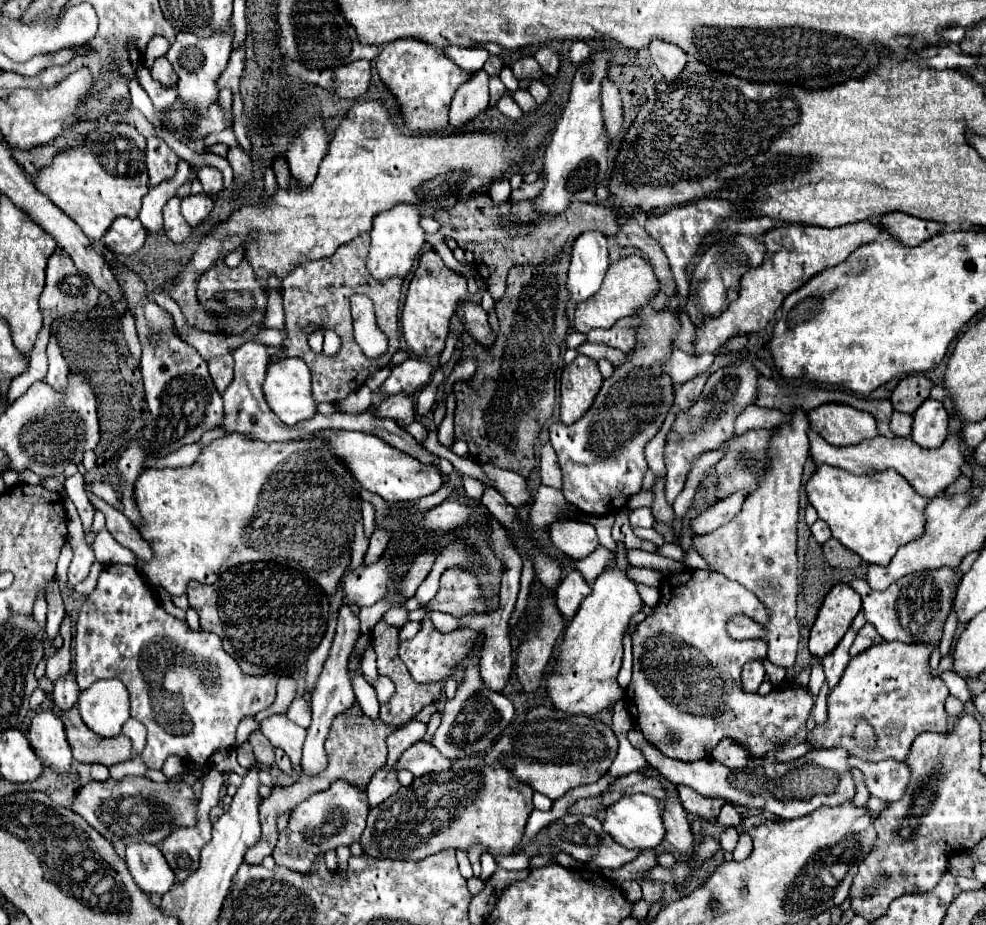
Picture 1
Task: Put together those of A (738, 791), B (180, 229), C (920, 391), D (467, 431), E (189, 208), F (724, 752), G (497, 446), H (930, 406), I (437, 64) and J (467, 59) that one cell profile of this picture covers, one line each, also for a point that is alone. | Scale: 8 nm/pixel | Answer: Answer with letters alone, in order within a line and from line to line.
A
B
C
D G
E
F
H
I
J

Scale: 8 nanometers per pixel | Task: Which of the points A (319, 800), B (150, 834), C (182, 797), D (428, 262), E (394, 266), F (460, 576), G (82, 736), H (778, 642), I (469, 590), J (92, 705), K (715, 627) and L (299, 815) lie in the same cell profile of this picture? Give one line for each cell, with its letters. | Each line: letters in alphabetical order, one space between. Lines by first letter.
A L
B C
D
E
F I
G
H
J
K

